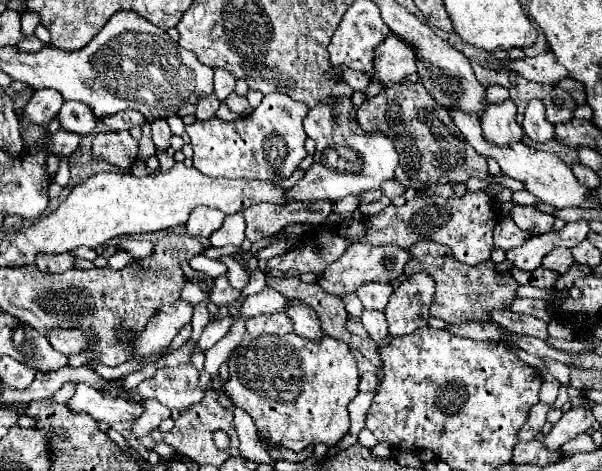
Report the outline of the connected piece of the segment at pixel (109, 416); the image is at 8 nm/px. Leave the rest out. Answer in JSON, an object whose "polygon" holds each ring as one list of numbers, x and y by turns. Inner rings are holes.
{"polygon":[[84,383,76,385,76,393,68,401,68,407,72,407,72,411,84,411,84,413,92,415,96,421,104,421,108,425,112,425,116,421,134,421,144,413,142,403,102,397,100,391,96,391,94,387,88,387]]}

